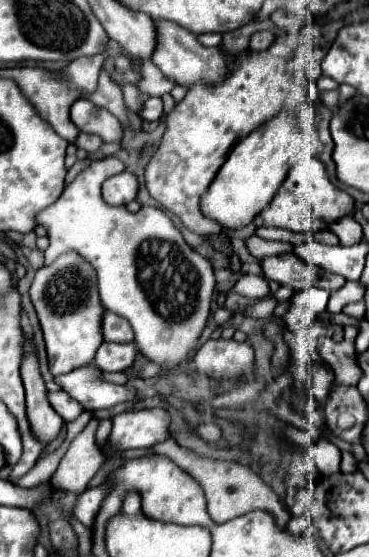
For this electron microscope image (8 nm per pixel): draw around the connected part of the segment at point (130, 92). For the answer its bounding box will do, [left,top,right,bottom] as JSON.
[120,84,142,115]

